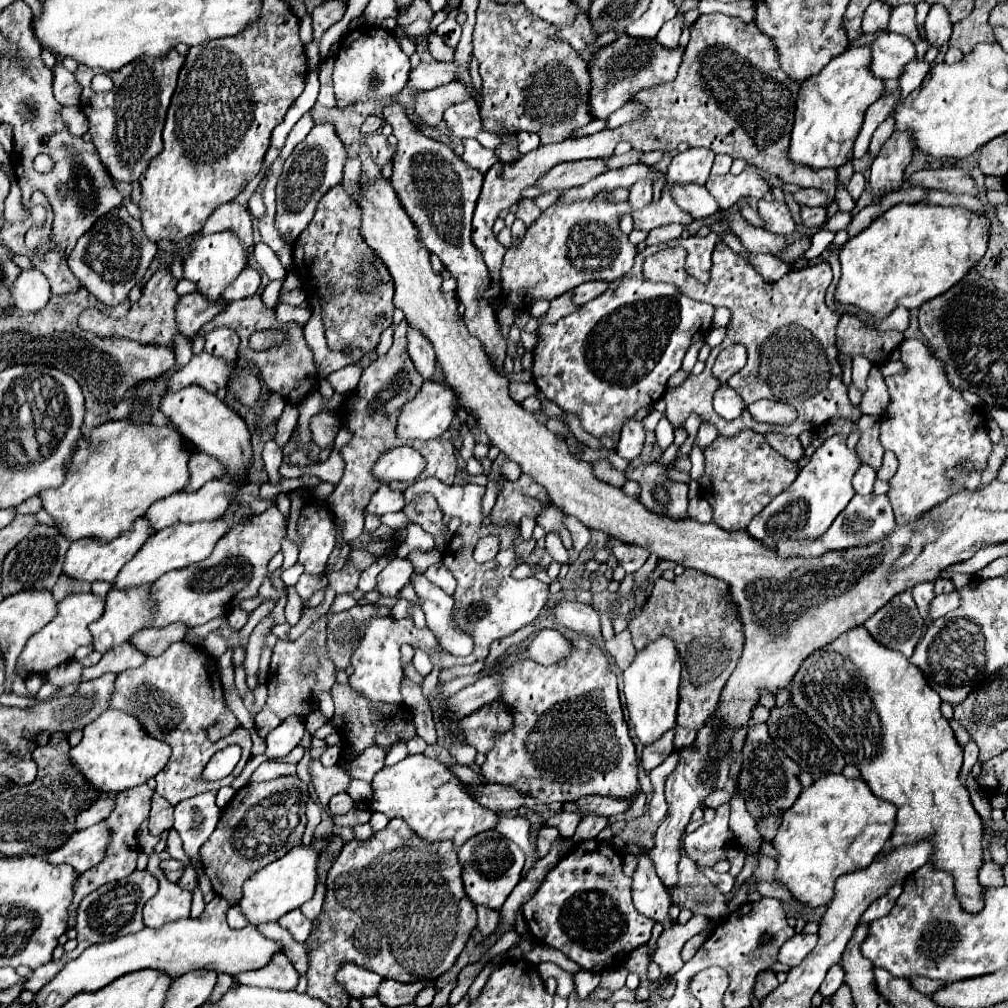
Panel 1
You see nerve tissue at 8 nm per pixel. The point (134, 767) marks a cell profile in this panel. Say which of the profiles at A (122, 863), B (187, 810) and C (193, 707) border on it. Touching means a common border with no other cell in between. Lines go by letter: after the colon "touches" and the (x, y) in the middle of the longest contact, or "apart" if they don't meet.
A: touches (132, 787)
B: apart
C: touches (148, 734)

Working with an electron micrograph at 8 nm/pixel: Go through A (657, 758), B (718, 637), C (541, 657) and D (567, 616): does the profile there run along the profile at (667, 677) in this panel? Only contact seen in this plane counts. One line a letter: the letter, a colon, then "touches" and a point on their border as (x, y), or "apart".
A: touches (660, 737)
B: touches (680, 664)
C: apart
D: apart

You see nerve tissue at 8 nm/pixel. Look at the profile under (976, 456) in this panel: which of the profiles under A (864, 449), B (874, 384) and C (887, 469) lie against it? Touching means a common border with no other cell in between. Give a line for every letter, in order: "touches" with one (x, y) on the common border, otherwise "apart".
A: touches (879, 436)
B: touches (889, 397)
C: touches (897, 463)

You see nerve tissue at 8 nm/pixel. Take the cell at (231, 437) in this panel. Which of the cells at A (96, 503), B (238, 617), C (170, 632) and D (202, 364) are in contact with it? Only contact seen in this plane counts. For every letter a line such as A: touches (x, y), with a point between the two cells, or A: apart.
A: touches (184, 436)
B: apart
C: apart
D: touches (193, 384)

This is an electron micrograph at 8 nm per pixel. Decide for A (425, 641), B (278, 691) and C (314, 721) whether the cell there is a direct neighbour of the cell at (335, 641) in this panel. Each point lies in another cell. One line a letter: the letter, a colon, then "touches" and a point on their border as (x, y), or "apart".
A: touches (362, 631)
B: touches (326, 648)
C: apart

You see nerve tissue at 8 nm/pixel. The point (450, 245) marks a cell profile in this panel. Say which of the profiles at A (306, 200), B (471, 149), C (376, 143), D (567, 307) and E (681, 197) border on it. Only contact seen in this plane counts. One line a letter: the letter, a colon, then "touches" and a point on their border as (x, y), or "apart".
A: apart
B: touches (470, 166)
C: touches (394, 155)
D: apart
E: apart

